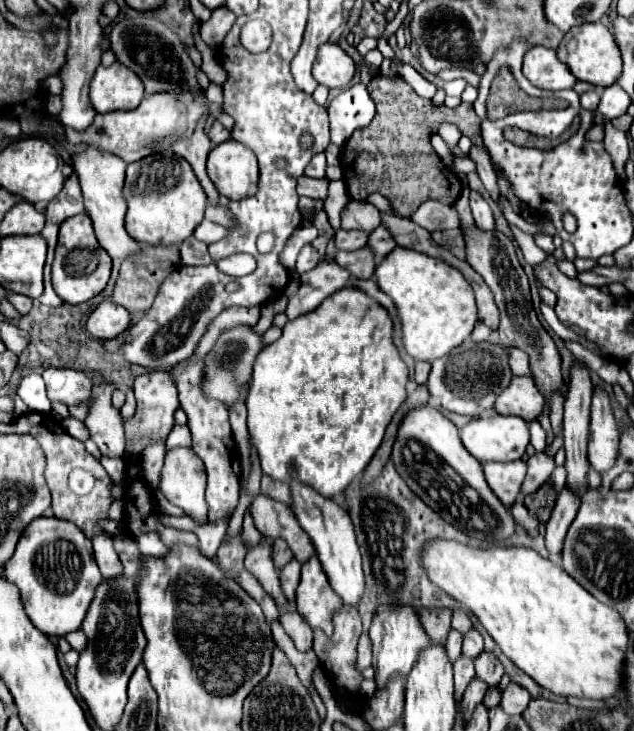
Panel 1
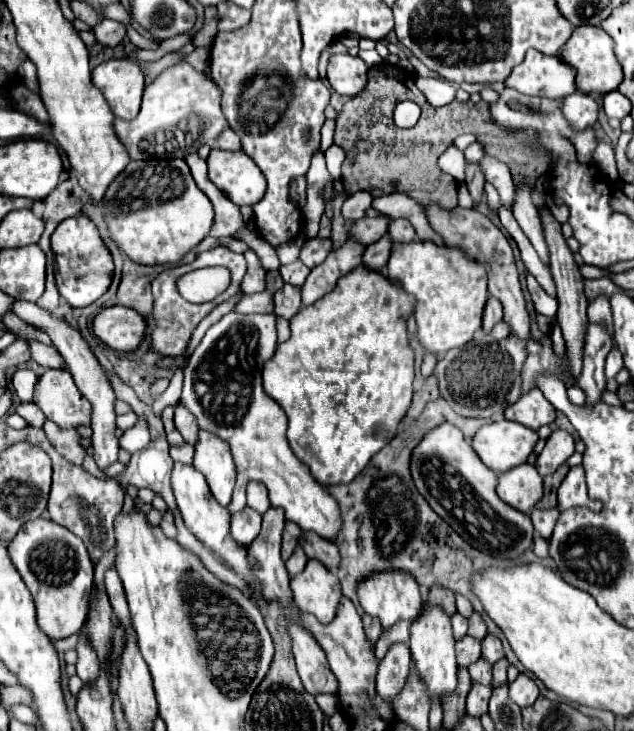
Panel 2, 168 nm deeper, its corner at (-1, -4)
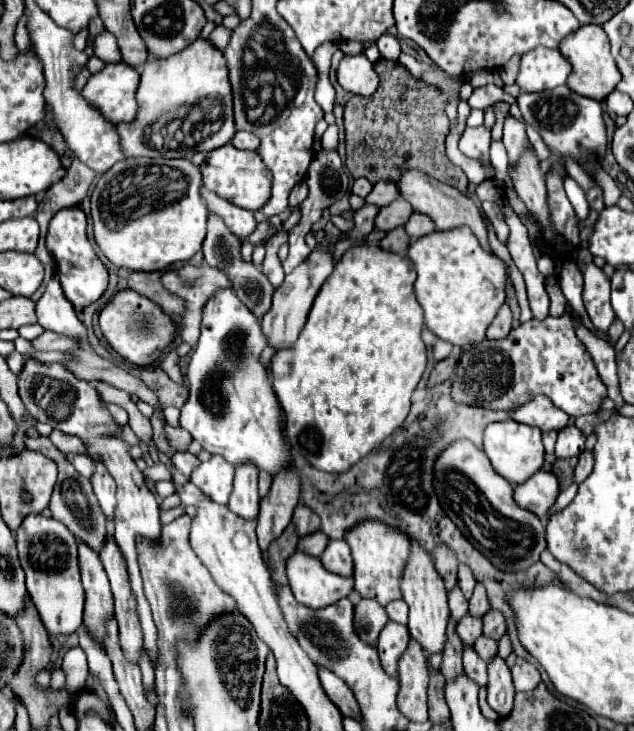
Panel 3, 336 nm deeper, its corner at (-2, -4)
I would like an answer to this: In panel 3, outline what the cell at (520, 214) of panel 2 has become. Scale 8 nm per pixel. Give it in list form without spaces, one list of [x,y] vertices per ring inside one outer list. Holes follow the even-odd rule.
[[[511,113],[507,115],[505,125],[503,125],[503,143],[507,147],[511,163],[515,163],[521,157],[523,151],[533,149],[529,139],[527,139],[527,135],[525,135],[525,123],[515,119]]]

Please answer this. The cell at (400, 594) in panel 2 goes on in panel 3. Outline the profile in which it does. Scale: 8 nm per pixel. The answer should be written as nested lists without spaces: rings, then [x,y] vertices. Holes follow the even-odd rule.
[[[363,521],[363,525],[355,525],[351,533],[347,533],[345,541],[353,551],[355,561],[355,591],[361,597],[375,599],[379,605],[387,605],[389,601],[401,599],[401,571],[407,563],[409,555],[409,541],[401,529],[387,529],[383,521]]]

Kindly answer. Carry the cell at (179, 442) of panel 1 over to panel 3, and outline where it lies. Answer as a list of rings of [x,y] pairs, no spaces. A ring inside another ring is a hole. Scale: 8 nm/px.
[[[175,453],[171,461],[185,477],[191,477],[191,473],[201,465],[197,455],[193,455],[193,453]]]

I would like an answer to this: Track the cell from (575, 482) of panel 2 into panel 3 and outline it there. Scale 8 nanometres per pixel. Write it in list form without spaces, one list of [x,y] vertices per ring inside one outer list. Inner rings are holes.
[[[587,451],[583,455],[579,455],[579,465],[575,469],[575,483],[583,483],[583,479],[593,471],[593,451]]]

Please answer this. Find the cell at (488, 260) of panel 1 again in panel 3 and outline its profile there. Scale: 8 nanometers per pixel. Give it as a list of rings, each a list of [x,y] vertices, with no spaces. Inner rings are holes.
[[[403,169],[403,173],[399,175],[399,181],[397,181],[397,189],[399,189],[401,197],[413,205],[415,211],[429,215],[435,221],[439,231],[447,231],[447,229],[455,229],[455,227],[467,225],[479,237],[483,247],[489,247],[487,245],[485,219],[483,219],[481,209],[467,195],[459,193],[455,187],[443,185],[441,181],[435,181],[435,177],[427,177],[425,173],[419,173],[417,169]]]

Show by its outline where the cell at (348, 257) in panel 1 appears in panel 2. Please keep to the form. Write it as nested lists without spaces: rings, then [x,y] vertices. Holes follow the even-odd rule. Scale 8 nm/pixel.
[[[382,237],[380,241],[376,241],[376,243],[366,247],[366,251],[362,255],[362,265],[368,267],[368,269],[374,269],[374,271],[384,271],[386,263],[388,263],[390,249],[392,249],[390,239]]]

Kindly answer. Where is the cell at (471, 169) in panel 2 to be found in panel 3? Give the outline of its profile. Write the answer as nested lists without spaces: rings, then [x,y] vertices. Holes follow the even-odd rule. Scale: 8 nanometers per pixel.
[[[481,125],[481,127],[465,127],[461,139],[459,139],[459,149],[473,159],[489,159],[489,143],[491,143],[491,131]]]

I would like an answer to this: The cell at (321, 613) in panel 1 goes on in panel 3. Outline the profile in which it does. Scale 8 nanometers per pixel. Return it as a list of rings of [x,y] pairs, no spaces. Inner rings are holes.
[[[297,549],[287,561],[287,579],[295,599],[311,609],[323,609],[353,591],[353,577],[329,573],[321,559]]]

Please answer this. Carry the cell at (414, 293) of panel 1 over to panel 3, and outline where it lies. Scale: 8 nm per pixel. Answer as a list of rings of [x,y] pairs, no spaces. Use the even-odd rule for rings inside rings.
[[[451,229],[447,233],[433,231],[419,237],[409,245],[407,257],[417,269],[415,297],[425,311],[427,329],[457,347],[483,341],[495,313],[505,303],[505,263],[493,251],[483,249],[471,229]]]

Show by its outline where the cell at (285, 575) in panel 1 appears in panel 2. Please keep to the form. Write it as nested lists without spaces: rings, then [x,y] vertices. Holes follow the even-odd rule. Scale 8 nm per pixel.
[[[296,547],[296,551],[292,553],[292,557],[286,561],[286,569],[288,569],[290,577],[296,577],[298,573],[302,573],[302,569],[306,567],[306,563],[308,563],[308,559],[306,559],[304,551],[300,547]]]

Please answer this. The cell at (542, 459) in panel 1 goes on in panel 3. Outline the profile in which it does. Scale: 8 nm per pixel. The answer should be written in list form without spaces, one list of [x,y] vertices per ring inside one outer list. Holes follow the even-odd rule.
[[[569,425],[559,433],[557,445],[555,445],[557,459],[579,455],[583,453],[583,449],[585,449],[585,435],[575,425]]]

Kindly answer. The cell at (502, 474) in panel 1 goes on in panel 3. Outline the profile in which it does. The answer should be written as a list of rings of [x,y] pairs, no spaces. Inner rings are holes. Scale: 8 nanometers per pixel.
[[[537,471],[523,485],[515,485],[515,501],[533,511],[539,519],[547,519],[547,513],[553,509],[559,495],[559,481],[551,471]]]

